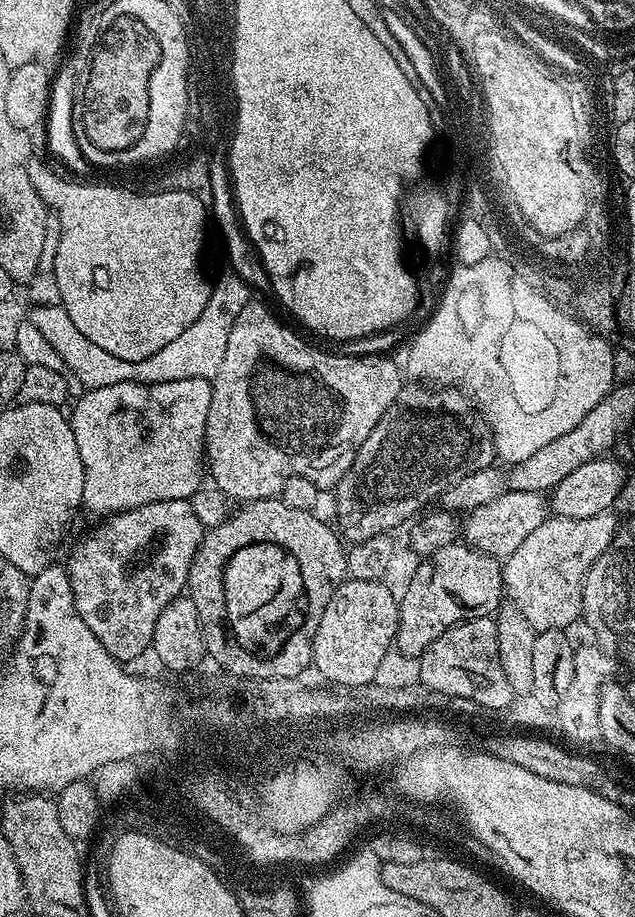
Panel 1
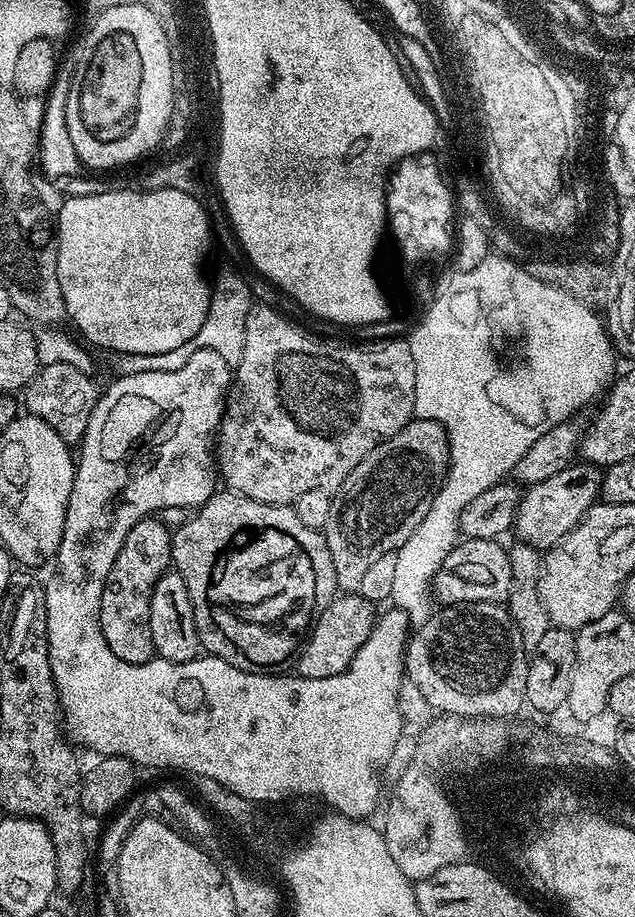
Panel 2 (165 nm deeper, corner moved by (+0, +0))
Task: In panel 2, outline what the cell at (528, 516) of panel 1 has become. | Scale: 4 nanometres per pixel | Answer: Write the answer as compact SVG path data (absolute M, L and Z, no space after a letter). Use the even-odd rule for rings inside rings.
M573 462L554 478L533 484L521 495L514 525L515 539L537 550L552 548L563 536L579 526L581 520L597 503L602 483L601 469L587 462Z

